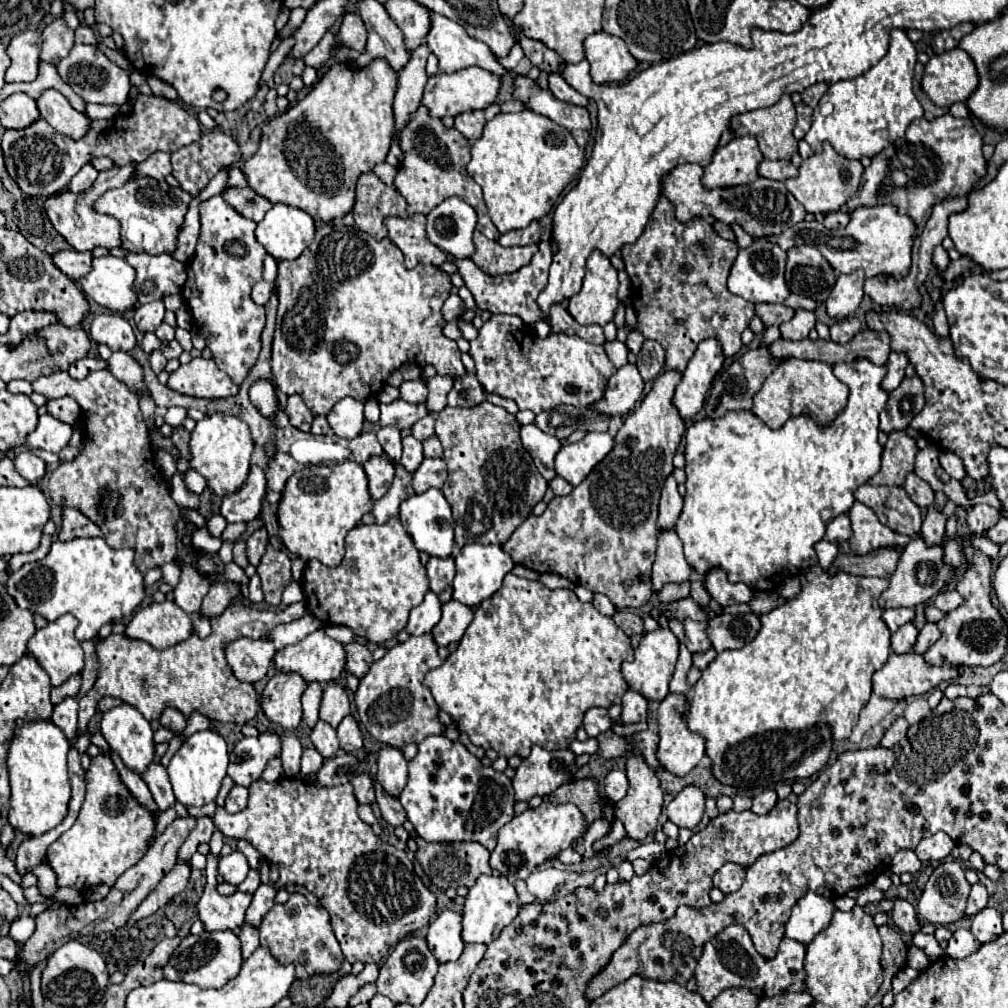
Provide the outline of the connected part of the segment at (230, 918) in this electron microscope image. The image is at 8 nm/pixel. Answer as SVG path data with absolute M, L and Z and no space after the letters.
M213 853L207 855L207 867L205 867L207 885L197 903L197 911L199 911L199 919L205 923L205 931L217 931L217 929L235 931L237 927L243 925L249 897L247 893L235 893L231 897L223 897L217 891L219 859L221 859L219 855L213 855Z

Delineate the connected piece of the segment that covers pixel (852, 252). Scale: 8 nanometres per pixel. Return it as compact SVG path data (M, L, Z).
M895 205L857 207L849 211L849 215L851 221L845 229L827 231L819 221L801 221L799 225L785 229L781 235L771 235L769 239L777 241L783 251L799 245L815 245L837 273L853 273L863 269L867 277L889 275L895 281L901 281L911 269L911 251L917 239L915 221L909 215L901 215Z

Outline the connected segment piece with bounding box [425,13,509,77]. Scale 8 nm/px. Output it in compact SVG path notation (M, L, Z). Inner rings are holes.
M431 13L431 33L425 37L425 45L431 49L431 53L437 55L439 69L443 73L455 73L455 71L461 71L461 69L473 66L481 67L481 69L485 69L485 71L489 71L493 75L499 75L499 77L509 73L509 69L499 63L497 55L485 43L469 37L461 25L453 23L451 19L447 19L443 15Z

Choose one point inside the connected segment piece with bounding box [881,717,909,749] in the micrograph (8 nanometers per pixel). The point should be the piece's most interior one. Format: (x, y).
(893, 735)

